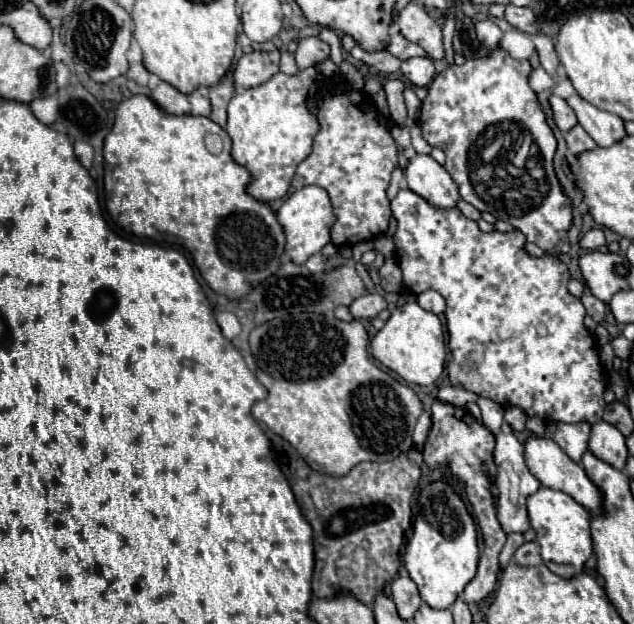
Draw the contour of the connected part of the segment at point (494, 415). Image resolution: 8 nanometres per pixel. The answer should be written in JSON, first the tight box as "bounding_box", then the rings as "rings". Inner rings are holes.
{"bounding_box":[477,398,505,434],"rings":[[[477,398],[477,406],[481,408],[481,414],[483,414],[483,424],[493,432],[497,434],[501,430],[501,424],[503,424],[503,414],[505,414],[505,408],[489,398]]]}

